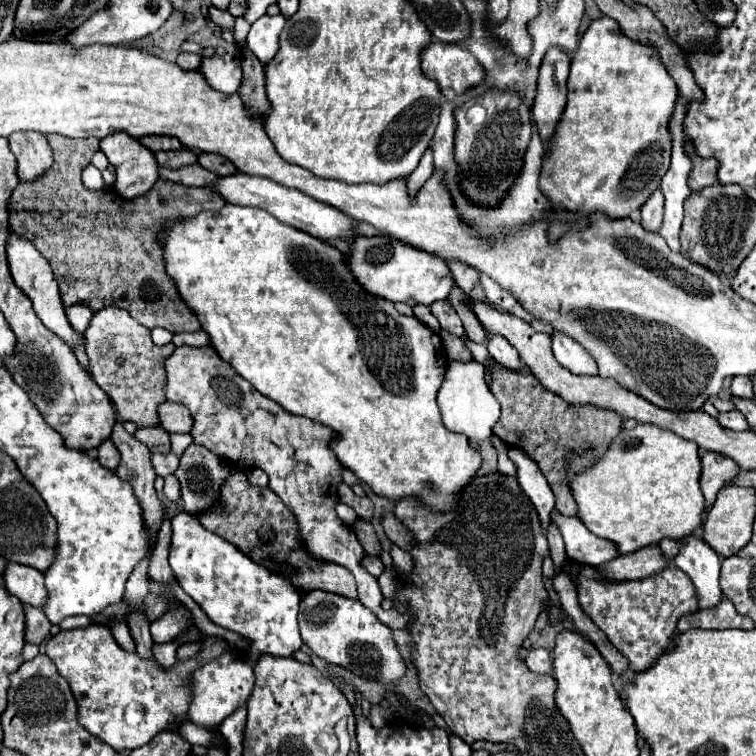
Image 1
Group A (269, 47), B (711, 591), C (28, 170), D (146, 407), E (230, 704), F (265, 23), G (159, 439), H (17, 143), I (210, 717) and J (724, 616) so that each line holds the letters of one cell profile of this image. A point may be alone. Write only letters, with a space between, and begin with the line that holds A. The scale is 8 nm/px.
A F
B
C H
D
E I
G
J

